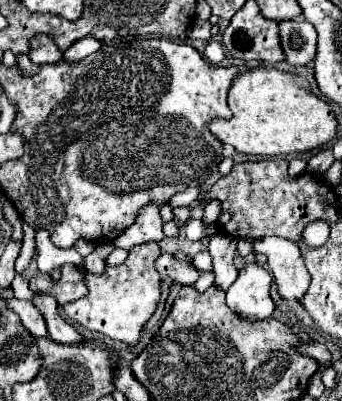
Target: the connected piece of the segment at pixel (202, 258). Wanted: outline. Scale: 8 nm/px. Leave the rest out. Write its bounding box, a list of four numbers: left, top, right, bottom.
[193,251,212,272]

